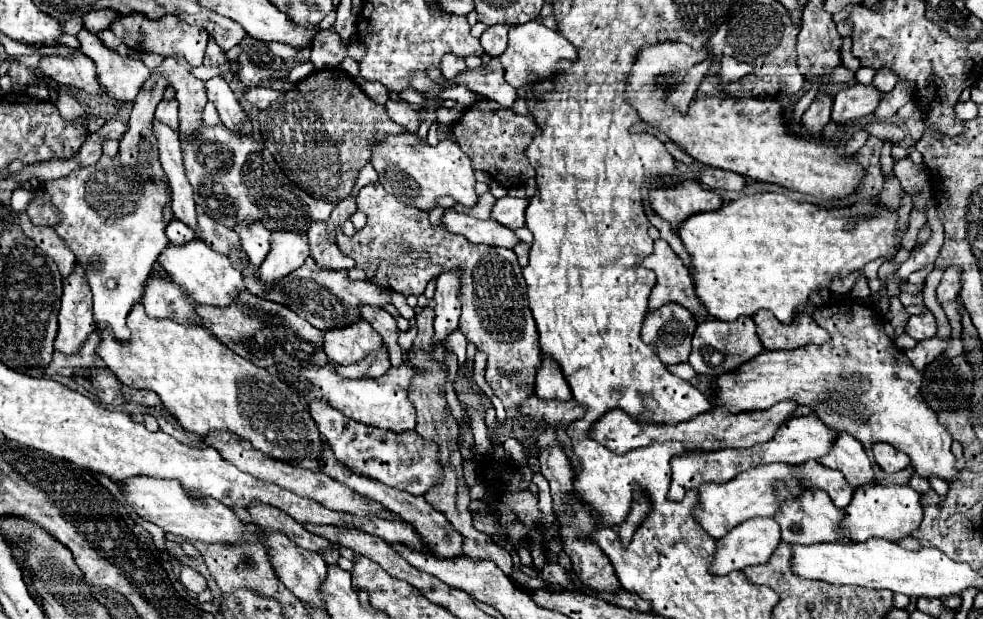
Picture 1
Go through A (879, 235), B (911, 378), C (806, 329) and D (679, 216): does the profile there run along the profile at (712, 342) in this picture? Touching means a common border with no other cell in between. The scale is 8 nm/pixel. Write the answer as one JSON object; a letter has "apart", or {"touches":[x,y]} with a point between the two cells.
{"A":{"touches":[731,320]},"B":{"touches":[741,365]},"C":{"touches":[756,333]},"D":"apart"}

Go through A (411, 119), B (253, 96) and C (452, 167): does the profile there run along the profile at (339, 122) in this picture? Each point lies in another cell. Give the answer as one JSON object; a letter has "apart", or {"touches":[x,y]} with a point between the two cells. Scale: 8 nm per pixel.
{"A":{"touches":[394,120]},"B":{"touches":[277,97]},"C":{"touches":[383,139]}}

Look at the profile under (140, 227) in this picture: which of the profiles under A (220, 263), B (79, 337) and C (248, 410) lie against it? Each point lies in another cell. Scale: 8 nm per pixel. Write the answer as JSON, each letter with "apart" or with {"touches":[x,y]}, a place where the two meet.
{"A":{"touches":[162,251]},"B":{"touches":[89,293]},"C":{"touches":[127,326]}}

